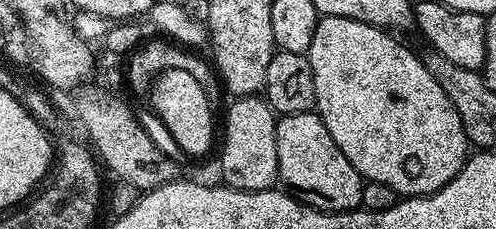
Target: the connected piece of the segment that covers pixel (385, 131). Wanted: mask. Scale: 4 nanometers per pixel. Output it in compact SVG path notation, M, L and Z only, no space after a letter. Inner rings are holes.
M322 17L315 28L315 36L311 40L311 48L307 55L311 72L315 76L315 113L321 117L323 124L327 124L327 132L331 132L331 140L339 144L339 152L343 152L343 156L351 160L351 164L361 173L362 179L387 184L401 196L434 194L435 191L442 190L465 166L465 159L471 154L471 143L459 120L459 112L447 96L444 86L439 84L439 80L435 80L433 73L426 68L424 61L418 55L416 58L403 43L396 42L393 38L396 37L392 33L366 22L356 22L350 18Z

